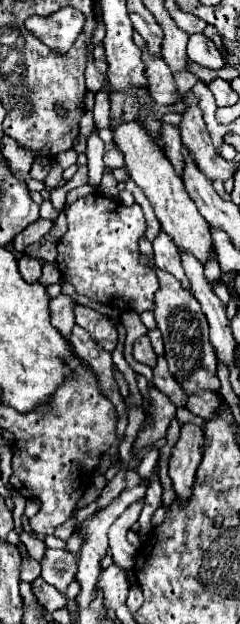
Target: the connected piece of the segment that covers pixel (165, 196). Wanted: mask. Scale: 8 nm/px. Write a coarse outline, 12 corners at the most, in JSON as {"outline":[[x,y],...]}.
{"outline":[[136,122],[114,142],[180,252],[206,264],[210,226]]}

